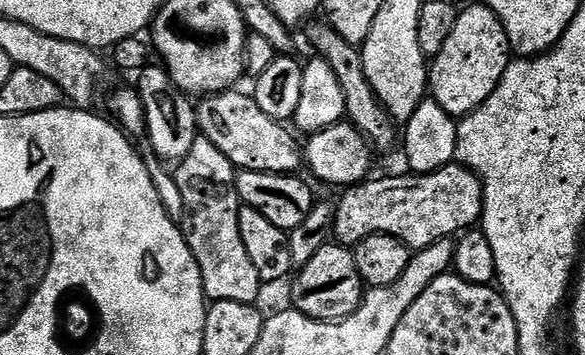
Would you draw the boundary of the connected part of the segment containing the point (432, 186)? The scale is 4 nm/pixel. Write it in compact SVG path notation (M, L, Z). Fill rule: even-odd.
M454 161L441 168L441 170L431 172L428 175L412 173L404 174L405 175L389 175L386 179L376 179L376 177L373 177L366 182L358 183L355 187L348 188L348 190L342 194L345 196L335 203L331 234L332 238L336 240L336 242L340 243L341 246L353 249L356 248L358 243L361 243L364 239L371 237L372 235L390 235L391 237L395 237L401 243L406 243L406 245L414 252L419 252L427 245L435 245L435 241L439 241L440 239L453 239L454 237L460 236L462 233L470 230L474 225L480 224L481 210L485 207L485 198L483 197L481 178L478 177L474 171L468 171L466 167L463 167L460 163Z

